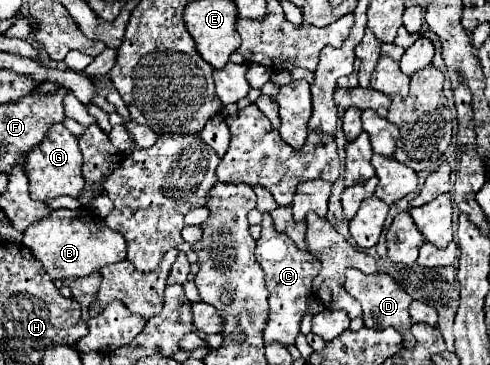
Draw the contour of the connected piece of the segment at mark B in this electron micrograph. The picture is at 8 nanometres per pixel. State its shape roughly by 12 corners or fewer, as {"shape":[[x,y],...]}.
{"shape":[[57,209],[23,245],[53,279],[91,275],[127,257],[93,211]]}

